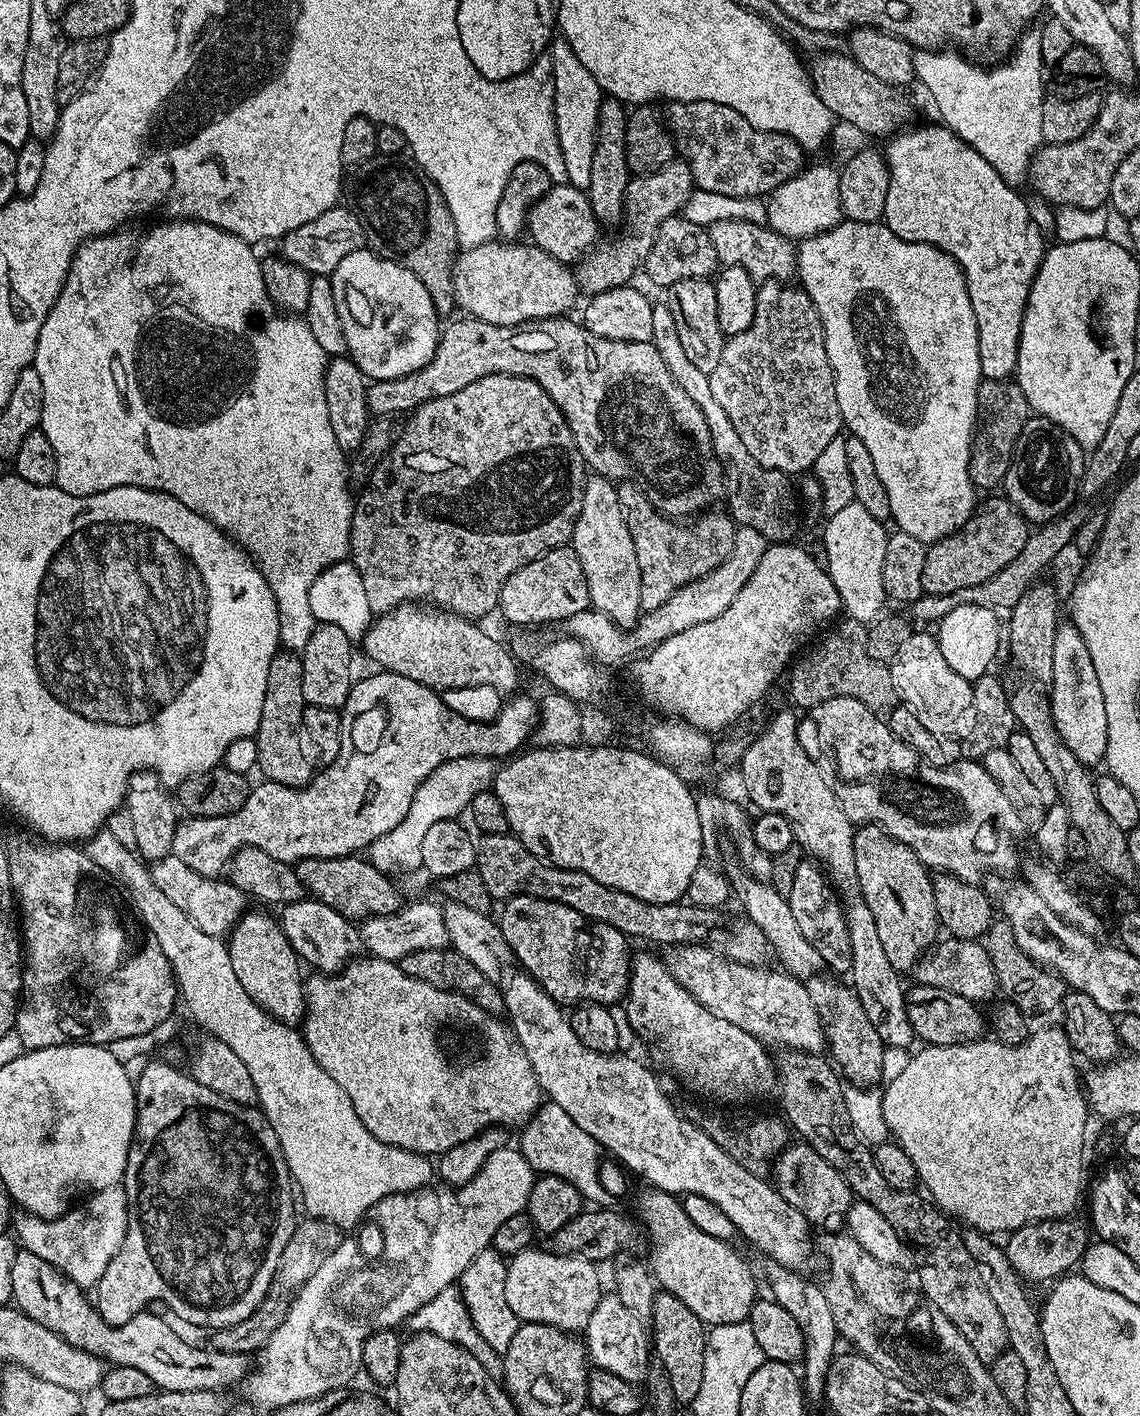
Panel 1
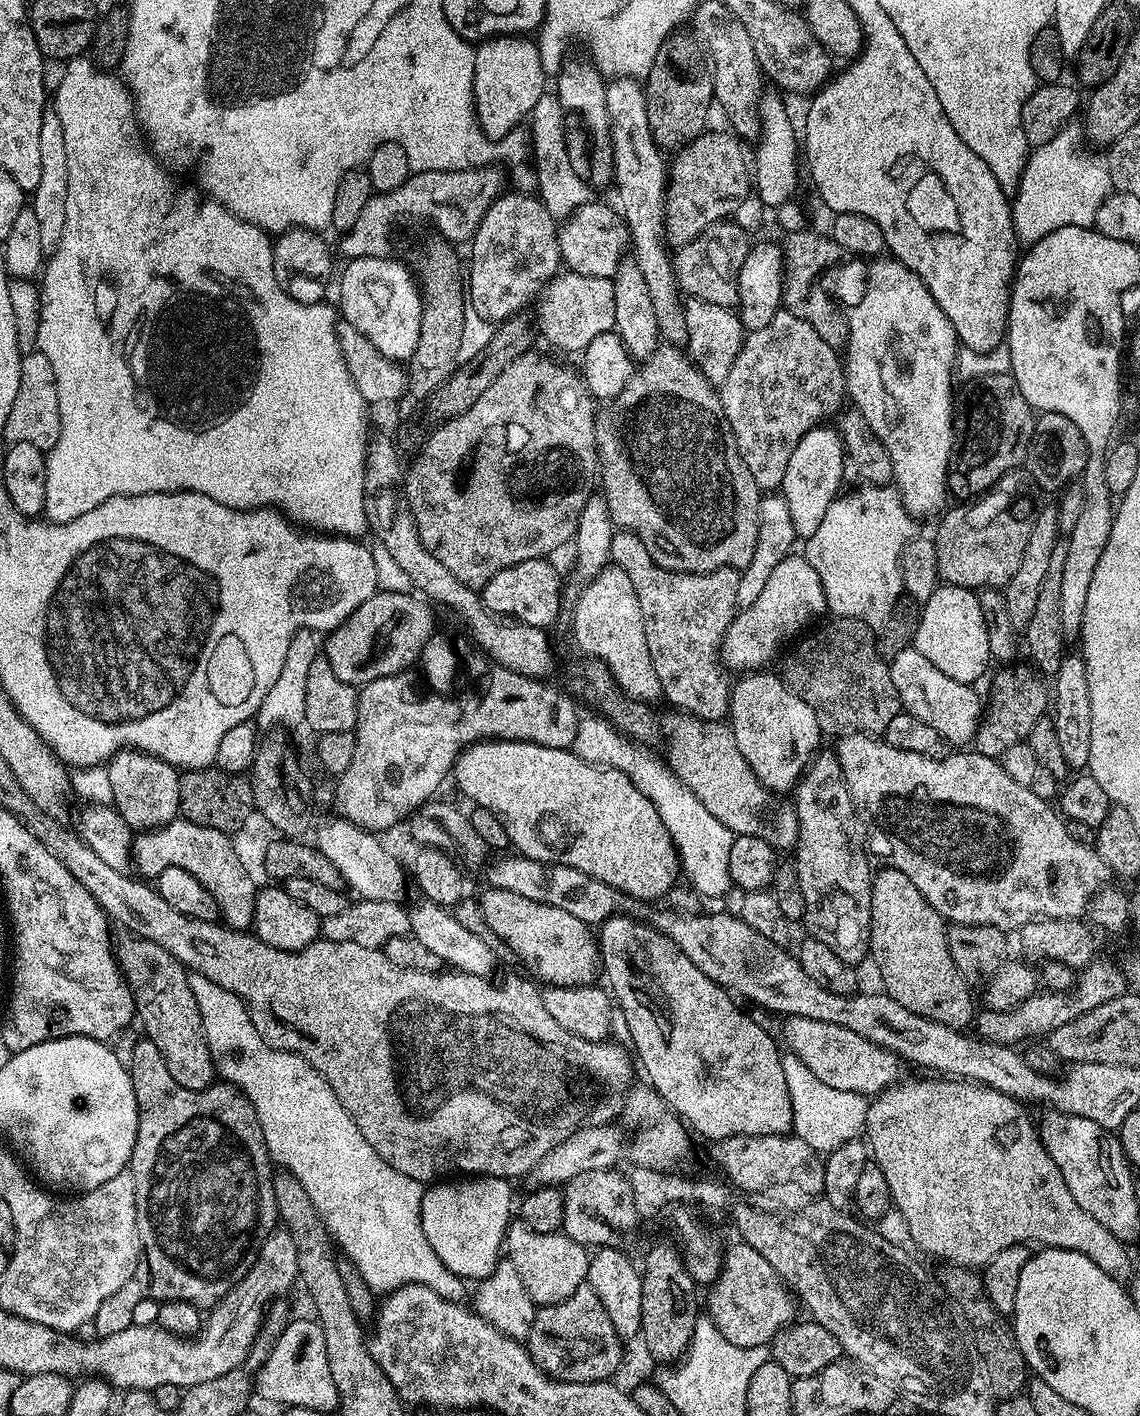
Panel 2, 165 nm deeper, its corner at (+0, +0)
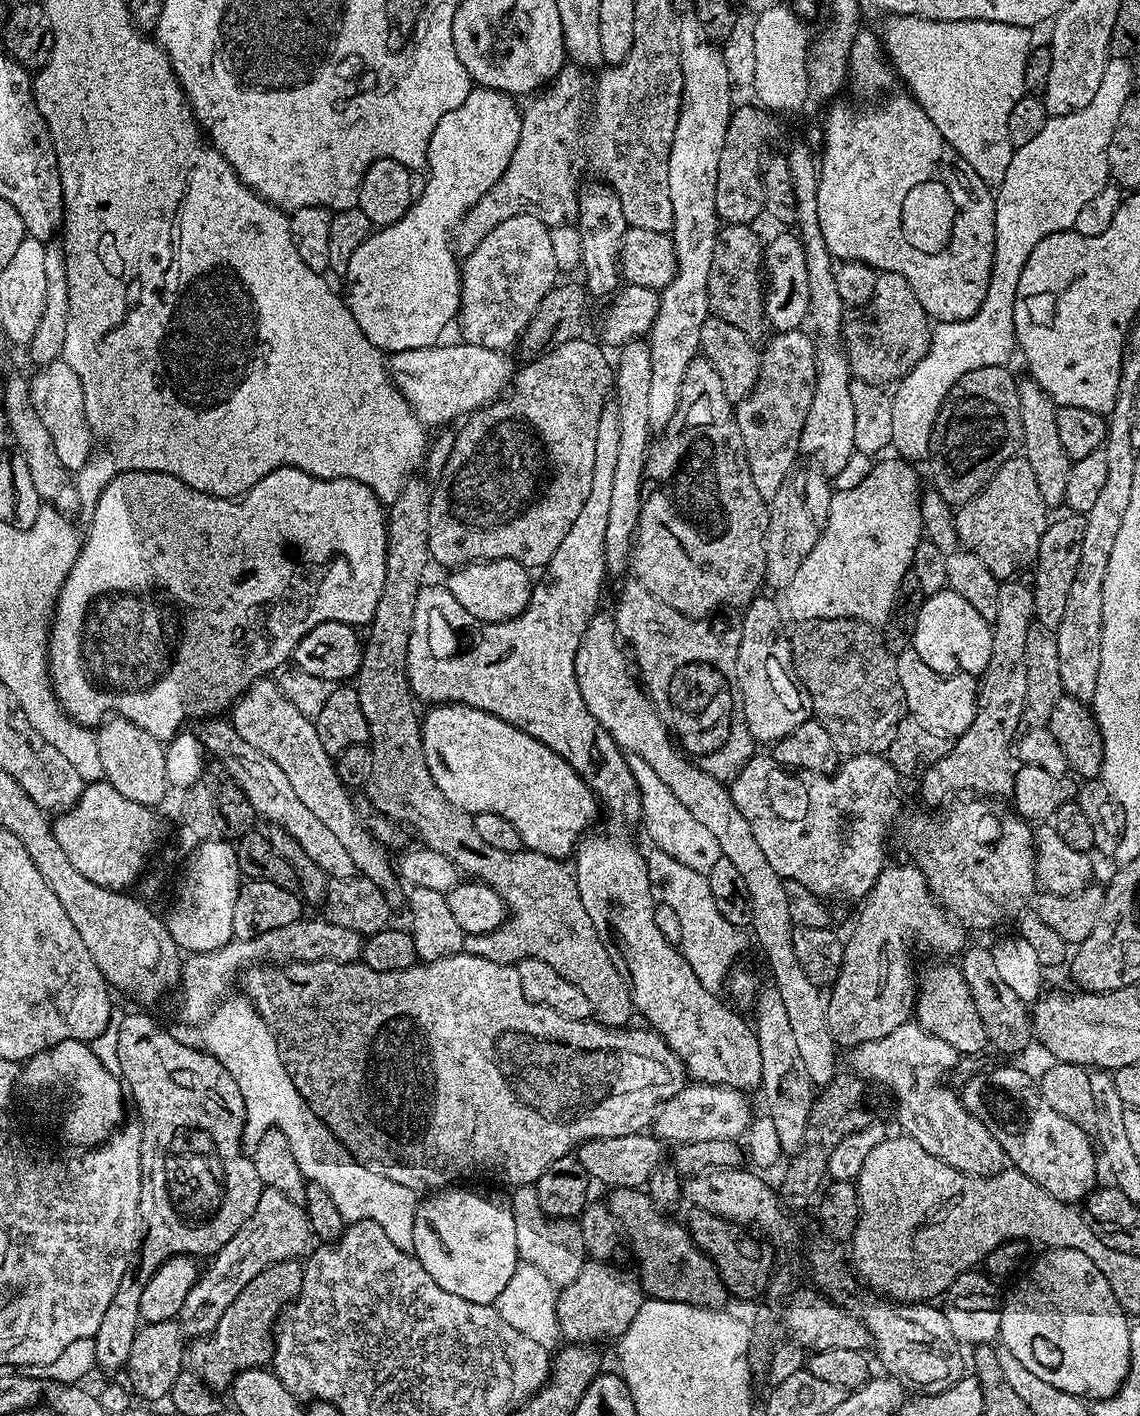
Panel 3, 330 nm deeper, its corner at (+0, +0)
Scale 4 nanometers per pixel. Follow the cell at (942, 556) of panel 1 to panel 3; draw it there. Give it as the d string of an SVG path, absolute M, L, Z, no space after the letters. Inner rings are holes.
M1020 454L1011 456L1008 461L996 471L994 478L990 478L990 482L987 486L985 486L973 500L959 505L959 507L955 509L954 515L956 517L956 533L958 534L961 545L963 545L967 551L973 552L978 558L982 558L982 562L986 562L986 570L990 570L990 574L994 574L997 580L1001 582L1013 579L1017 574L1020 574L1020 571L1022 571L1027 564L1029 567L1029 565L1035 561L1036 555L1038 554L1038 542L1042 542L1042 534L1048 529L1050 523L1050 509L1042 502L1042 493L1038 491L1038 482L1034 479L1034 470L1030 470L1030 462L1026 462L1023 455Z

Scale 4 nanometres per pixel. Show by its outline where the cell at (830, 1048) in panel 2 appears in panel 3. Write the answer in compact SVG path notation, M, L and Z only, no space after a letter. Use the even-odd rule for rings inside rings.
M909 1022L898 1026L894 1034L886 1034L886 1038L878 1038L874 1042L859 1044L847 1053L851 1071L855 1072L873 1085L881 1084L890 1095L896 1099L896 1120L901 1124L903 1135L910 1137L926 1154L938 1158L944 1164L949 1164L954 1170L964 1173L969 1178L992 1178L997 1172L1003 1172L1006 1167L1006 1157L1002 1146L986 1130L982 1121L973 1116L964 1107L964 1101L958 1095L957 1089L948 1087L944 1079L961 1055L950 1046L950 1042L942 1042L942 1038L934 1038L922 1026Z

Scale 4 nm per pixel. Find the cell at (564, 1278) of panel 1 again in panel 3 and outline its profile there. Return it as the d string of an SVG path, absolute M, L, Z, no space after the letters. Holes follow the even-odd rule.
M520 1186L513 1192L516 1193L510 1199L510 1207L514 1214L514 1238L518 1242L519 1259L530 1266L538 1266L557 1289L565 1288L584 1269L586 1253L579 1223L576 1220L552 1220L544 1215L542 1206L538 1206L535 1187Z

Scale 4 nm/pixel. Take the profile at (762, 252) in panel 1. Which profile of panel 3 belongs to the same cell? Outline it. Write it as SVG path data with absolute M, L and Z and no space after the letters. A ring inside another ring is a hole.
M899 287L893 290L888 300L889 312L881 314L880 324L849 319L842 329L844 357L848 360L849 373L855 379L870 382L879 388L895 385L906 369L913 368L923 358L932 341L930 317L918 302L914 290Z

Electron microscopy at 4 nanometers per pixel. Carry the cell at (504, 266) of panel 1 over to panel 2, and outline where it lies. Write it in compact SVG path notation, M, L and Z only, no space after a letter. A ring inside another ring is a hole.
M567 270L561 271L559 274L552 277L538 293L538 299L535 301L534 309L536 308L536 316L534 315L534 324L538 329L541 337L545 336L550 343L556 348L561 348L564 352L576 352L576 354L583 353L586 346L590 346L590 342L594 342L594 338L598 338L598 334L606 334L607 332L615 329L616 323L614 322L614 286L609 278L594 278L593 276L583 276L577 272L570 272Z

